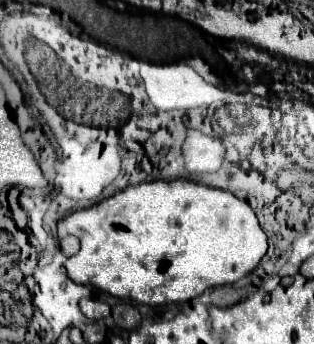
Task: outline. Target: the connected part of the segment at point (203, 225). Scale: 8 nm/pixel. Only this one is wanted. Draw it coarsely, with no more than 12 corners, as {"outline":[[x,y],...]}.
{"outline":[[187,179],[61,219],[71,281],[145,305],[249,275],[247,201]]}

